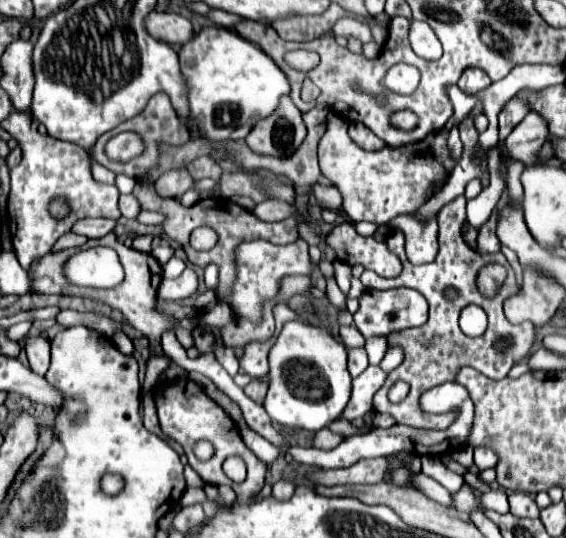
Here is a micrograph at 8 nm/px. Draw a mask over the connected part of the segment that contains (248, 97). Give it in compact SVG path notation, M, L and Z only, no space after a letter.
M210 25L204 27L190 43L182 45L178 51L178 61L180 61L180 71L184 79L188 81L188 121L190 125L196 125L198 133L206 139L212 141L224 141L224 139L244 139L248 131L252 129L252 123L268 117L280 99L280 95L290 93L290 85L286 75L256 47L254 43L244 41L240 35L226 27Z

